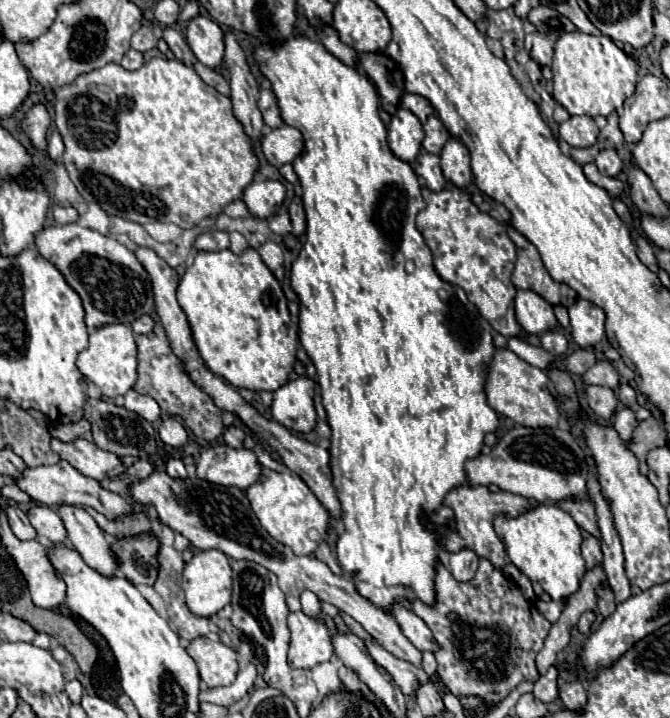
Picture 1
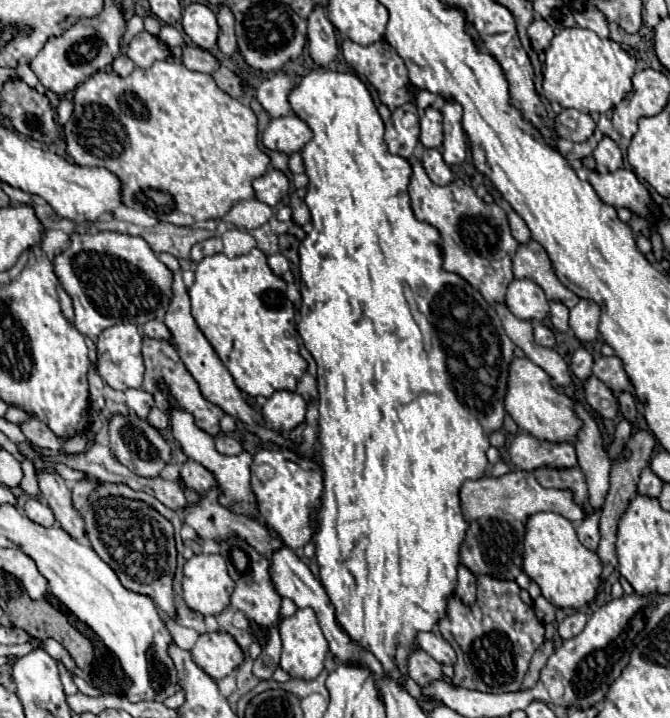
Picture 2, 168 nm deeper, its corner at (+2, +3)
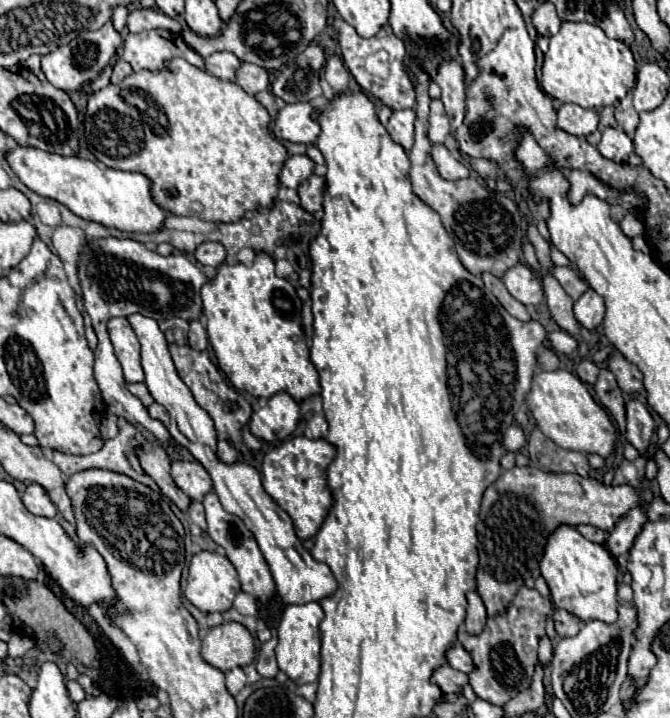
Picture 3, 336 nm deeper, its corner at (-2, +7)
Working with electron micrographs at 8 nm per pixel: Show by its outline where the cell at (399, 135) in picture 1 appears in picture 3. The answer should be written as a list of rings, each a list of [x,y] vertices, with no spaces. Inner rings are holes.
[[[402,109],[394,111],[386,125],[386,131],[390,133],[392,141],[402,145],[406,151],[412,149],[414,145],[414,121],[416,121],[414,109]]]

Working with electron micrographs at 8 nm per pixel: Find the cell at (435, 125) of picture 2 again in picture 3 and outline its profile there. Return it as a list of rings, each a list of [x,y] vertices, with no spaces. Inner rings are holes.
[[[432,99],[430,101],[430,129],[428,129],[428,137],[430,137],[432,143],[444,143],[448,133],[450,133],[450,125],[448,125],[442,101],[440,99]]]

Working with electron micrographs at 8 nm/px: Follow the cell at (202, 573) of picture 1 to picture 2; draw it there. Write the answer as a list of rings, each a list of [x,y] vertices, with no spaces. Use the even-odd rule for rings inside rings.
[[[194,555],[184,565],[184,601],[192,611],[198,611],[202,615],[218,615],[222,609],[230,605],[230,595],[234,591],[234,581],[228,575],[226,561],[222,555]]]

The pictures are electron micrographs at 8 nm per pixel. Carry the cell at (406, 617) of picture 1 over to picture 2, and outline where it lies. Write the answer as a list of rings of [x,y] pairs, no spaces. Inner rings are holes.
[[[420,633],[416,641],[418,641],[418,647],[424,649],[430,657],[434,657],[438,663],[454,665],[454,659],[456,659],[454,649],[436,633]]]

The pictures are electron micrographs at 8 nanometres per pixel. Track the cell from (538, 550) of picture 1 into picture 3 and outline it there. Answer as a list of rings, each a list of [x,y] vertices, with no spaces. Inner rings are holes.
[[[558,525],[546,541],[544,557],[540,561],[540,573],[550,587],[552,601],[558,609],[566,609],[568,613],[578,615],[582,621],[602,619],[612,623],[618,613],[618,597],[616,597],[616,561],[604,545],[592,543],[584,539],[576,527]]]

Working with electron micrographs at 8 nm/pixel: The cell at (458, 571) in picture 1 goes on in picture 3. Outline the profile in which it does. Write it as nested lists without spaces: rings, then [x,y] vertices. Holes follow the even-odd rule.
[[[470,591],[470,593],[466,595],[466,599],[468,599],[468,607],[466,607],[464,627],[466,627],[468,633],[478,633],[478,631],[482,631],[482,627],[486,625],[486,619],[488,619],[484,601],[482,601],[482,597],[478,595],[478,591]]]

